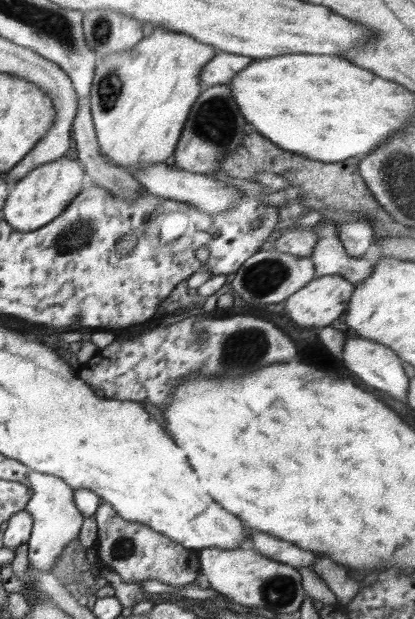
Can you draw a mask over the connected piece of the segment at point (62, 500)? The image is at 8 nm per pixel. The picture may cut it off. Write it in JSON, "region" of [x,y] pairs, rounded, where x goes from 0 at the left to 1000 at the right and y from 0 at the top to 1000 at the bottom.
{"region":[[[70,761],[70,771],[58,779],[82,792],[82,800],[60,822],[77,832],[80,855],[67,879],[67,913],[72,919],[101,926],[125,926],[135,906],[145,903],[159,880],[188,868],[202,832],[178,819],[181,795],[171,784],[159,782],[140,769],[113,767],[104,763]]]}

